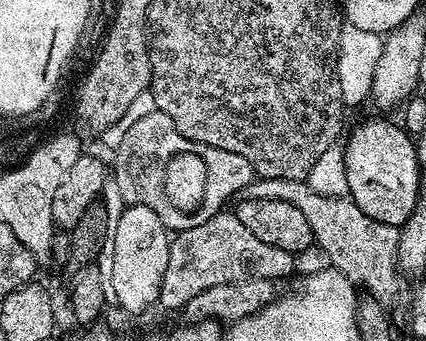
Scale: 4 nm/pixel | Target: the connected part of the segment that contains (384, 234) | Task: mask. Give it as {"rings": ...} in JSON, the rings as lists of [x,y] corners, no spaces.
{"rings":[[[258,178],[248,185],[244,196],[248,200],[283,200],[296,206],[296,210],[308,218],[314,244],[322,247],[323,254],[330,259],[327,260],[329,267],[344,274],[344,278],[353,282],[355,289],[362,290],[362,287],[366,287],[365,295],[376,297],[384,306],[389,305],[399,294],[402,276],[397,263],[401,229],[376,222],[376,218],[368,218],[368,214],[364,214],[364,210],[360,210],[360,206],[356,206],[347,197],[316,194],[305,180]]]}

